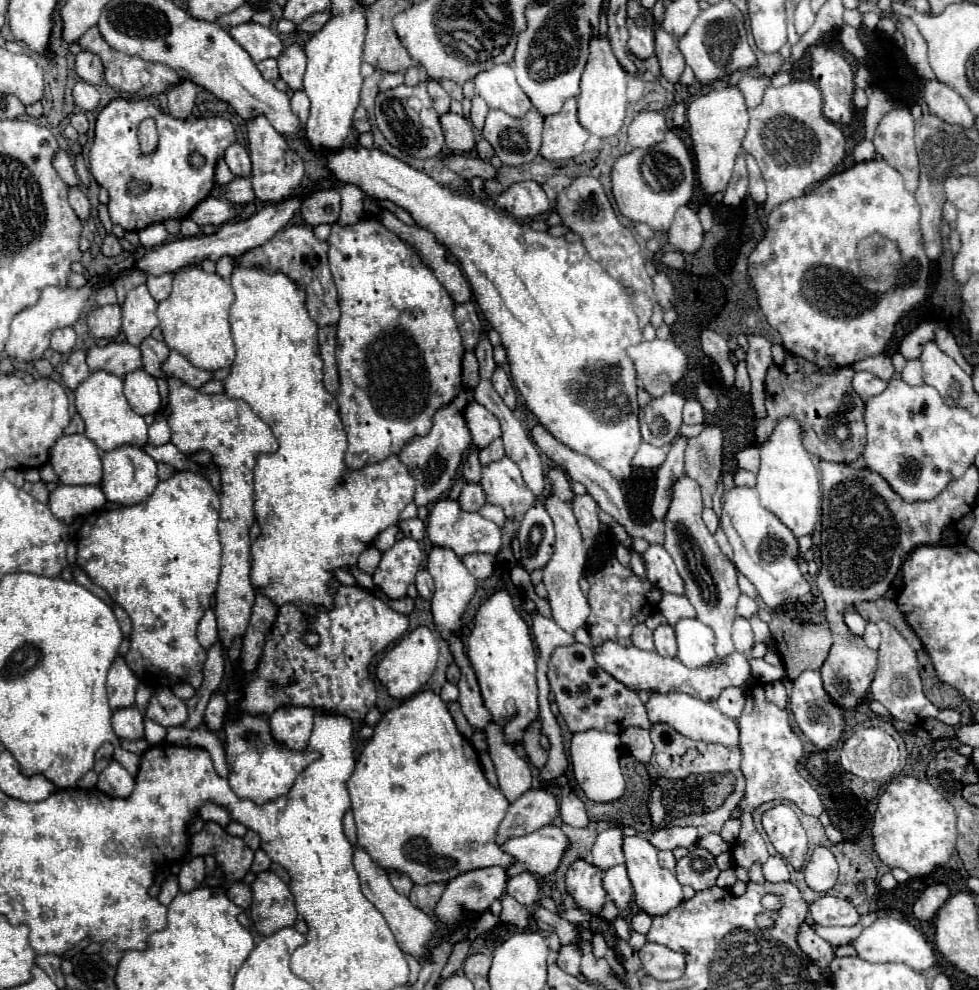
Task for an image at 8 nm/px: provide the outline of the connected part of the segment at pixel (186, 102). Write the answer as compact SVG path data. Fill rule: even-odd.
M181 80L181 82L173 84L167 90L169 112L177 118L189 118L193 106L195 106L195 92L197 92L197 86L189 80Z

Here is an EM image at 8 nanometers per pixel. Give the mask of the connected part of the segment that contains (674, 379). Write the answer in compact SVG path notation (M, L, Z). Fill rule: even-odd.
M655 338L651 342L643 340L631 346L627 354L635 362L637 376L641 378L645 390L655 398L671 392L687 368L685 352L671 338Z

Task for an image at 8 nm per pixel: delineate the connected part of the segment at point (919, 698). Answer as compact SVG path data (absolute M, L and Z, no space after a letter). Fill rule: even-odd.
M885 620L877 622L877 626L881 630L881 646L877 650L879 652L879 668L877 668L875 680L871 684L871 696L875 700L879 700L891 712L891 716L897 720L917 724L919 720L925 720L925 718L937 718L945 724L957 726L961 720L957 710L943 710L941 712L925 698L923 688L921 688L919 670L917 670L917 656L915 656L913 648L907 644L907 640Z

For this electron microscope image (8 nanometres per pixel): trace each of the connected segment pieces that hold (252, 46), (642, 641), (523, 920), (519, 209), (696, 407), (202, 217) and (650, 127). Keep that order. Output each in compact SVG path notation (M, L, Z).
M247 22L243 26L231 26L227 32L241 44L243 50L249 52L249 56L255 62L261 62L265 58L277 58L283 50L281 40L269 28L255 22Z
M637 624L633 628L633 646L641 648L641 650L653 650L653 632L645 626L645 624Z
M503 892L501 896L501 904L503 904L503 912L501 912L501 920L515 924L517 928L527 928L529 926L529 918L531 912L525 906L519 906L519 902L515 902L507 892Z
M517 182L499 194L495 204L519 220L535 218L551 208L551 202L539 182Z
M695 398L685 400L683 424L701 424L701 422L703 422L703 406L699 404L699 400Z
M205 198L193 212L191 212L191 220L197 222L199 226L205 224L213 224L213 226L221 226L229 220L233 220L237 216L235 208L219 198Z
M641 112L637 118L631 122L627 134L629 134L629 144L633 148L649 148L665 138L667 132L667 122L661 112Z

